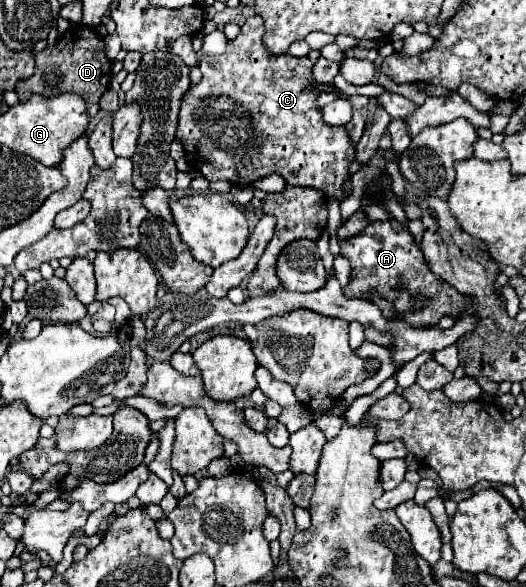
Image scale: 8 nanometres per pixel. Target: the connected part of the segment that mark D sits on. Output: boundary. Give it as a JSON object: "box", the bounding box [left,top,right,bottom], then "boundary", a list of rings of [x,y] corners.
{"box":[16,26,112,118],"boundary":[[[88,26],[70,28],[54,46],[48,46],[46,50],[38,52],[34,74],[28,80],[20,80],[16,84],[16,94],[18,94],[20,102],[30,100],[32,94],[56,96],[56,94],[64,94],[64,92],[76,92],[86,102],[88,118],[94,118],[98,114],[98,100],[108,90],[112,78],[111,61],[105,55],[104,41],[94,32],[96,30],[88,28]]]}

